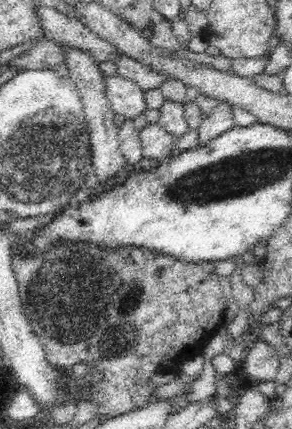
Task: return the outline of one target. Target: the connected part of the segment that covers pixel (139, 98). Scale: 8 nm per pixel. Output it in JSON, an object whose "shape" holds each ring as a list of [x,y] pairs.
{"shape":[[[102,75],[106,84],[106,95],[117,115],[135,120],[147,111],[145,91],[132,80],[118,75]]]}

